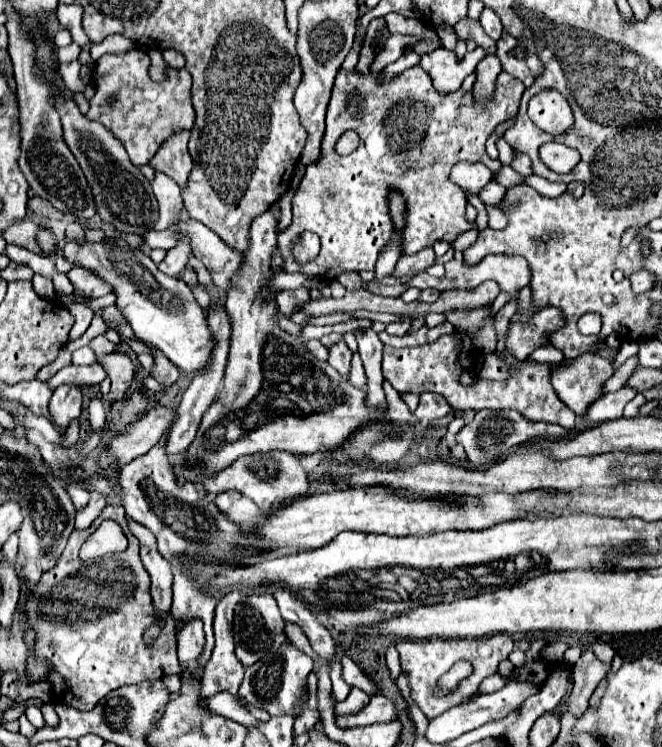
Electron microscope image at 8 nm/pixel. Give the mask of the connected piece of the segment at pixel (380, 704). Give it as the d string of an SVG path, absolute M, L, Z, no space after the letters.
M371 697L371 701L355 715L337 715L335 723L341 729L353 729L353 727L365 727L373 723L383 723L383 721L393 721L397 719L399 711L395 703L387 697Z

